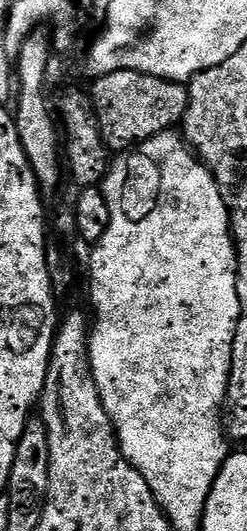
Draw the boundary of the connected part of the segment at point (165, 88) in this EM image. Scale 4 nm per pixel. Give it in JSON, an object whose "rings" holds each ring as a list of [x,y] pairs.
{"rings":[[[121,70],[100,76],[94,83],[89,88],[89,95],[101,126],[101,134],[108,149],[115,154],[134,149],[135,145],[143,144],[149,138],[182,125],[183,115],[189,106],[188,85],[178,80]]]}

